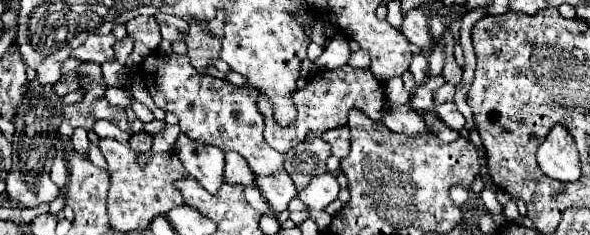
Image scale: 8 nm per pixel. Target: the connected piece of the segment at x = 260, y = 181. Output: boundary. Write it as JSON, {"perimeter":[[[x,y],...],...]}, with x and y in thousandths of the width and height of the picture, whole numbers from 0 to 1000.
{"perimeter":[[[483,728],[466,745],[429,745],[429,770],[432,796],[442,813],[442,830],[449,838],[449,855],[456,864],[459,898],[466,906],[486,898],[490,847],[497,847],[503,821],[493,753]]]}

